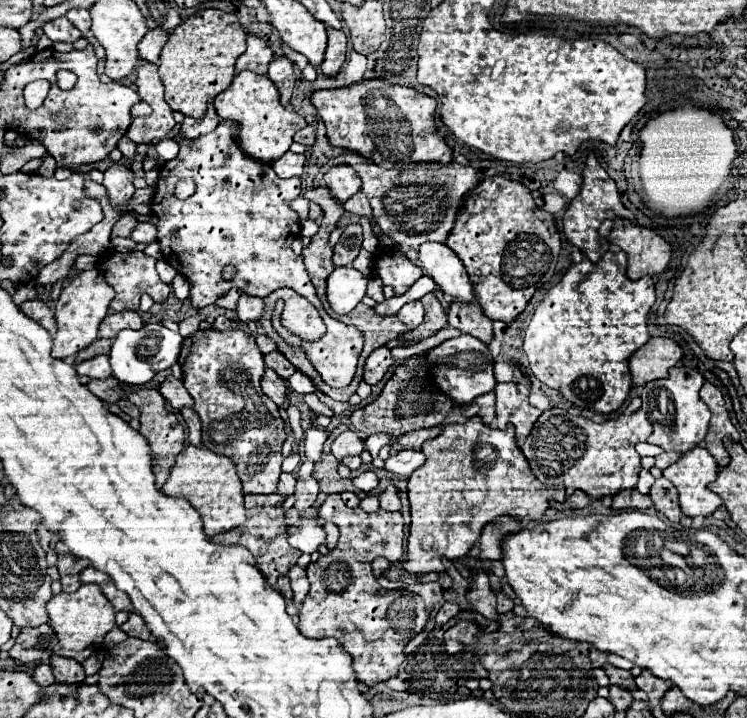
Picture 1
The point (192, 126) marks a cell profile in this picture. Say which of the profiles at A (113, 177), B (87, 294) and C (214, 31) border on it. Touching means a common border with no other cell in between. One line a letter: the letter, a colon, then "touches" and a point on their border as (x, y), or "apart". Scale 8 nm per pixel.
A: apart
B: apart
C: touches (202, 116)

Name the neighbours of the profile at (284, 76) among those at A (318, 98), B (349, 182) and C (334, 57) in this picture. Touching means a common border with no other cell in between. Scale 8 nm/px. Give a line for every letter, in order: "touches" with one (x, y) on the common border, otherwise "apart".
A: apart
B: apart
C: apart

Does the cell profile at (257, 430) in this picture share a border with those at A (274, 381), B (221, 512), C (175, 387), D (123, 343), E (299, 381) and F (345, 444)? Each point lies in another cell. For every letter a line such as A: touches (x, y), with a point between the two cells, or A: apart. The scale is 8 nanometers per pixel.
A: touches (263, 391)
B: touches (233, 464)
C: touches (188, 392)
D: touches (180, 350)
E: apart
F: apart

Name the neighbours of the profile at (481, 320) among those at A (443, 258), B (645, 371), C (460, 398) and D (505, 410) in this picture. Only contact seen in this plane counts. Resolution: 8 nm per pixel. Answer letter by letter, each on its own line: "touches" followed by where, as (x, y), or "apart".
A: touches (461, 303)
B: apart
C: touches (475, 338)
D: apart

